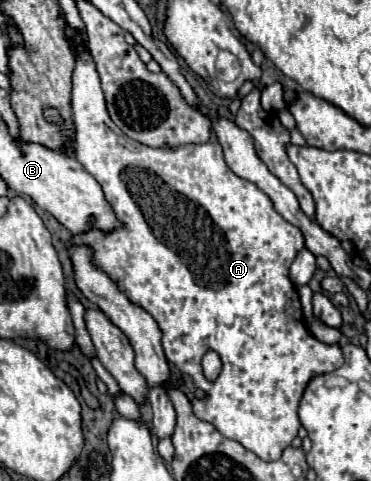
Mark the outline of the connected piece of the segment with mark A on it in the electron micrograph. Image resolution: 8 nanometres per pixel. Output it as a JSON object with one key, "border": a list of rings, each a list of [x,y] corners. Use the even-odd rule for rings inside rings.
{"border":[[[88,53],[76,55],[76,69],[74,69],[74,75],[72,75],[72,113],[74,113],[74,123],[76,123],[76,159],[102,185],[102,191],[104,191],[106,199],[110,201],[116,217],[124,223],[122,229],[112,231],[106,237],[78,237],[76,235],[72,241],[78,243],[78,245],[82,245],[82,243],[90,245],[94,249],[94,265],[100,267],[102,271],[106,271],[120,285],[120,289],[130,297],[130,301],[144,307],[154,317],[154,321],[158,323],[158,327],[162,331],[162,347],[164,347],[166,359],[172,365],[176,365],[182,373],[190,375],[196,381],[198,389],[202,389],[206,393],[202,399],[192,401],[194,415],[202,421],[212,423],[224,437],[242,443],[248,451],[256,453],[260,459],[264,459],[264,461],[280,459],[282,451],[286,447],[290,447],[292,441],[298,435],[298,429],[300,429],[298,401],[300,401],[308,381],[316,375],[330,373],[336,367],[340,367],[340,363],[344,363],[340,345],[320,343],[318,339],[314,339],[306,331],[306,325],[304,325],[298,289],[290,281],[290,265],[296,259],[296,255],[304,249],[304,237],[302,237],[300,229],[294,227],[292,223],[288,223],[274,209],[272,199],[262,189],[258,189],[254,183],[250,183],[246,179],[240,179],[238,175],[234,175],[230,171],[230,167],[224,161],[224,153],[222,153],[220,143],[202,143],[202,145],[188,145],[188,147],[178,147],[178,149],[152,149],[152,147],[144,147],[142,143],[136,143],[134,139],[126,137],[112,123],[112,119],[108,117],[104,93],[102,93],[102,87],[100,87],[100,77],[98,77],[98,73],[94,69],[94,61]],[[208,351],[216,351],[222,359],[222,371],[214,381],[208,381],[202,373],[202,357]]]}

